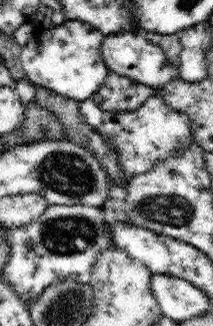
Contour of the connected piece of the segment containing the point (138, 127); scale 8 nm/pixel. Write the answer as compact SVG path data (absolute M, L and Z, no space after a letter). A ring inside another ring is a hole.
M160 95L149 97L134 111L104 111L91 98L79 102L79 110L88 125L112 140L128 181L135 175L154 169L156 163L170 159L172 155L176 155L178 149L195 143L190 128L191 119L166 104Z

